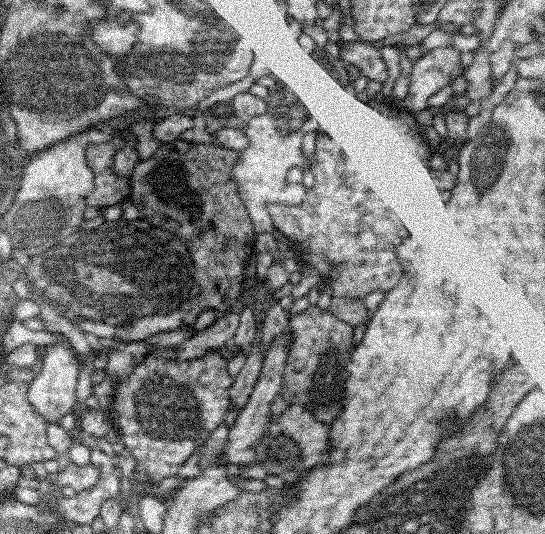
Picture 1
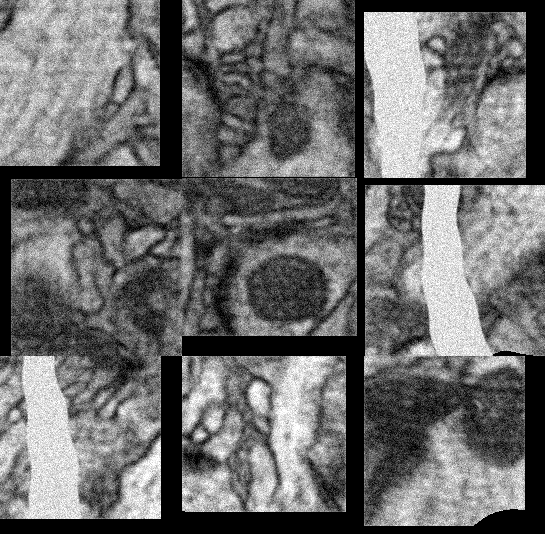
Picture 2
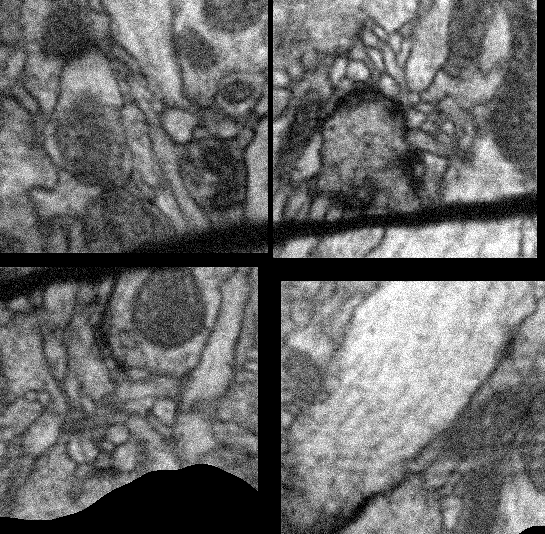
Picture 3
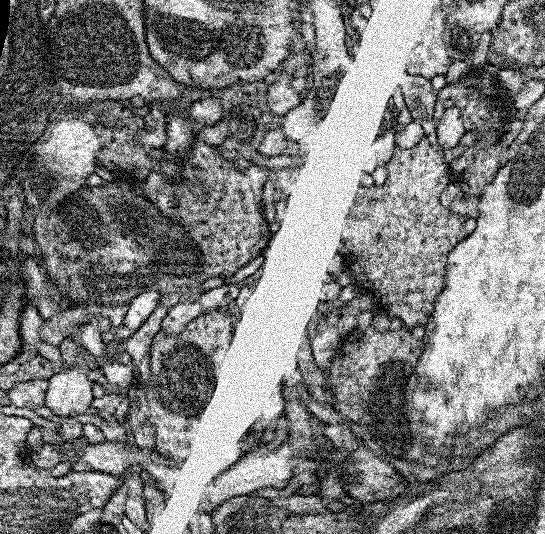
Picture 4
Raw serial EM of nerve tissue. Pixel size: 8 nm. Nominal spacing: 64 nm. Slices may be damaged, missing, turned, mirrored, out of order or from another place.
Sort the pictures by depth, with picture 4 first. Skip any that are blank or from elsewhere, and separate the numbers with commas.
4, 1, 2, 3

